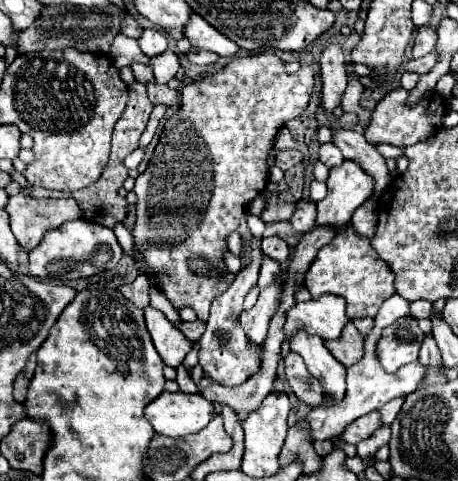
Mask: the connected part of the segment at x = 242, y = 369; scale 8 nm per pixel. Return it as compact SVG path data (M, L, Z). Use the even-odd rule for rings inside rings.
M252 235L252 261L240 269L240 273L236 275L234 283L212 301L210 307L210 317L208 317L208 327L206 333L198 339L198 365L202 367L204 375L208 375L210 379L214 379L220 385L226 387L236 387L240 383L244 383L246 379L250 379L260 365L260 355L262 355L262 347L254 347L248 343L246 333L240 327L240 313L242 313L242 301L246 297L246 293L250 291L250 287L256 283L258 273L260 273L260 259L262 259L262 247L260 247L260 239Z

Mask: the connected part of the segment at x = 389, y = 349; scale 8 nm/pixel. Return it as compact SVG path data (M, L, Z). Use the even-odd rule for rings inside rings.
M398 319L394 325L382 331L376 345L380 365L386 371L396 371L398 367L406 365L406 361L416 361L422 339L424 333L416 319Z

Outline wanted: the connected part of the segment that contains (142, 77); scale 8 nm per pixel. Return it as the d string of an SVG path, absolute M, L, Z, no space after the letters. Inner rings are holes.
M132 63L130 67L132 67L132 71L134 71L134 77L136 77L140 83L148 83L148 81L152 81L152 79L154 79L154 73L152 73L152 69L150 69L148 65Z

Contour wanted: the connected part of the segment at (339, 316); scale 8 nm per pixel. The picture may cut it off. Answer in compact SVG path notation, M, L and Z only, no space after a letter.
M324 295L320 299L312 299L308 303L296 303L286 313L284 325L283 358L290 351L290 338L294 331L304 329L310 335L318 335L322 339L338 339L342 329L350 319L346 317L346 301L338 295Z

